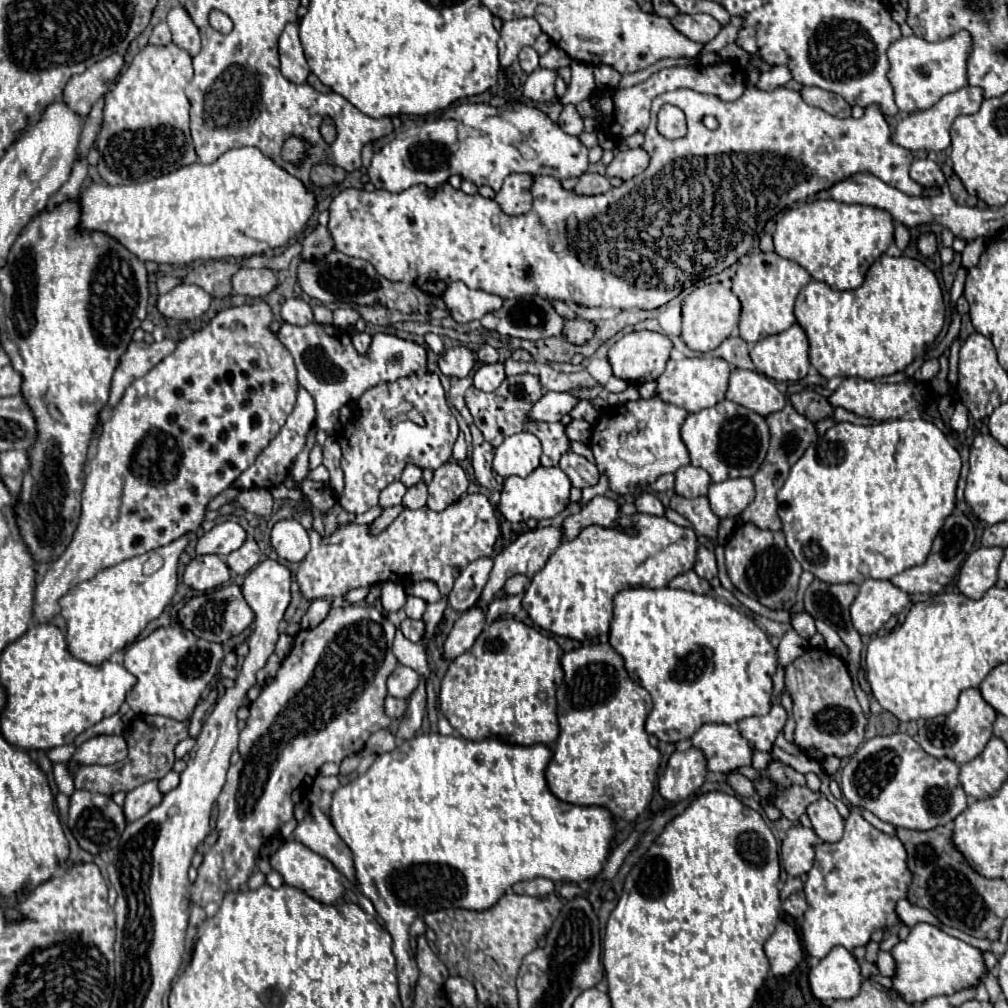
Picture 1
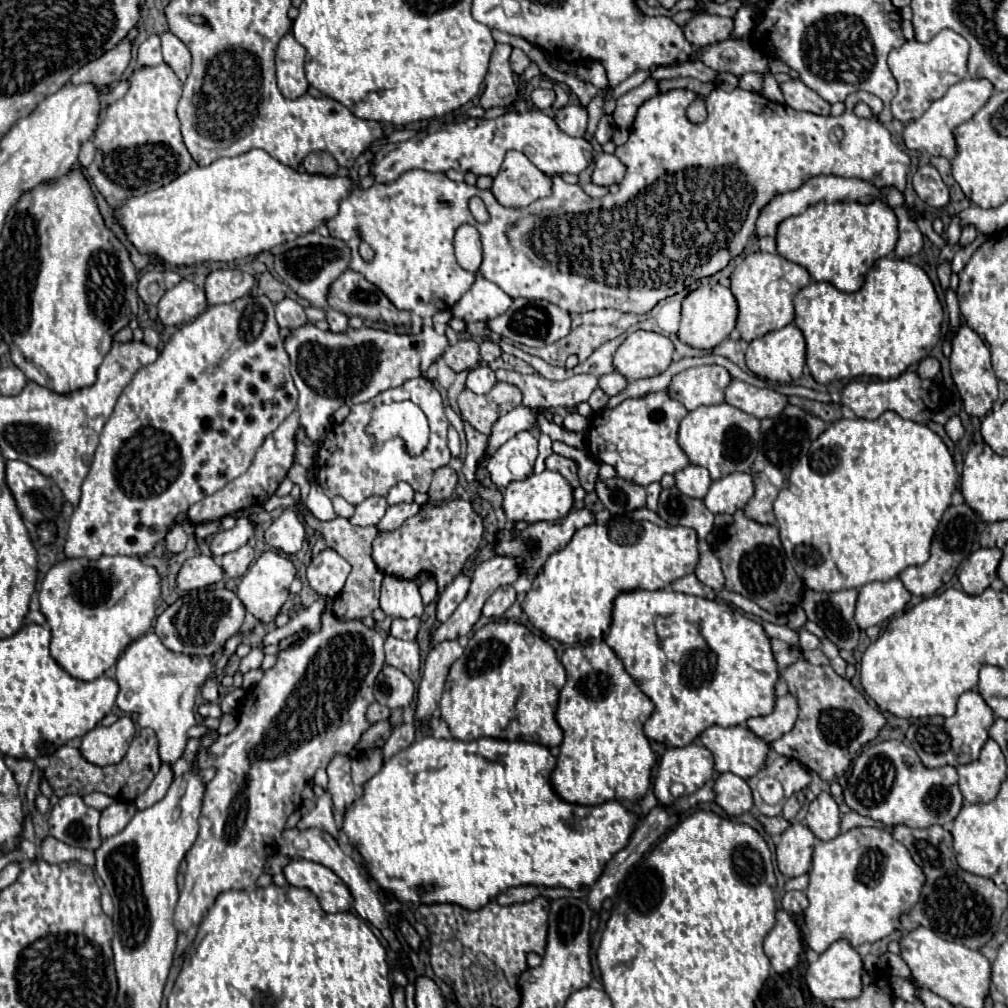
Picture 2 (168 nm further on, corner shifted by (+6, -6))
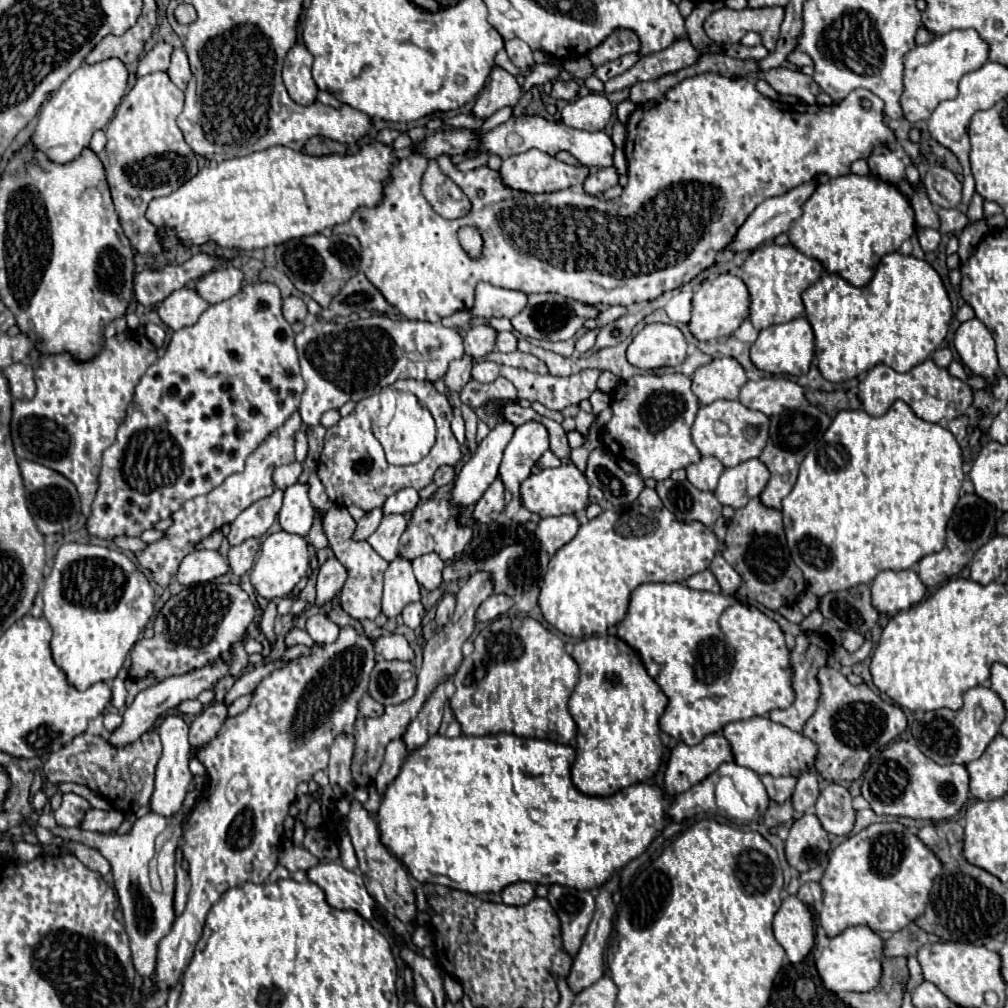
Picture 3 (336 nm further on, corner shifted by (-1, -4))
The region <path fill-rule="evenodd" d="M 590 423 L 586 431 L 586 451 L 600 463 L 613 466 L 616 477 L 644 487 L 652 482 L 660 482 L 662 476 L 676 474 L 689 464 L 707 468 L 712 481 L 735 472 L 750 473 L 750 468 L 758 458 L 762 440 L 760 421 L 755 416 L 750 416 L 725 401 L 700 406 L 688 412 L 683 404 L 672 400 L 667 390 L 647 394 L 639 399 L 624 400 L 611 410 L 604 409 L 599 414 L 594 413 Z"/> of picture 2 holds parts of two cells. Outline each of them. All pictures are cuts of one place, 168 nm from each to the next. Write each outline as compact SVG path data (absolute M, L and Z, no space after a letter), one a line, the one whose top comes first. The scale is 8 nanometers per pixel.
M667 390L647 394L639 399L627 399L615 408L604 409L599 414L594 413L586 431L586 451L600 463L609 464L615 468L616 477L647 487L652 482L660 482L662 476L674 475L679 470L689 466L689 458L679 447L677 438L681 421L687 416L685 406L668 395Z
M725 401L700 406L688 412L680 423L677 438L679 447L689 458L689 463L707 468L712 481L735 472L750 473L750 468L758 458L761 440L760 421Z

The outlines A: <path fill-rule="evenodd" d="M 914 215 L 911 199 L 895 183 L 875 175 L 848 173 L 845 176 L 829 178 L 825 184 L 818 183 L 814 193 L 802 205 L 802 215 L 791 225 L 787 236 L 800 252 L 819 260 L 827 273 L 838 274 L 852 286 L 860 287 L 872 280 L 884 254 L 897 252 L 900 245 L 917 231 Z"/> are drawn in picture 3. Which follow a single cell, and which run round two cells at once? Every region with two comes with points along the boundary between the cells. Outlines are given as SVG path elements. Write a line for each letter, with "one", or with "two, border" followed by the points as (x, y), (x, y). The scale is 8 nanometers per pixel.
A: one

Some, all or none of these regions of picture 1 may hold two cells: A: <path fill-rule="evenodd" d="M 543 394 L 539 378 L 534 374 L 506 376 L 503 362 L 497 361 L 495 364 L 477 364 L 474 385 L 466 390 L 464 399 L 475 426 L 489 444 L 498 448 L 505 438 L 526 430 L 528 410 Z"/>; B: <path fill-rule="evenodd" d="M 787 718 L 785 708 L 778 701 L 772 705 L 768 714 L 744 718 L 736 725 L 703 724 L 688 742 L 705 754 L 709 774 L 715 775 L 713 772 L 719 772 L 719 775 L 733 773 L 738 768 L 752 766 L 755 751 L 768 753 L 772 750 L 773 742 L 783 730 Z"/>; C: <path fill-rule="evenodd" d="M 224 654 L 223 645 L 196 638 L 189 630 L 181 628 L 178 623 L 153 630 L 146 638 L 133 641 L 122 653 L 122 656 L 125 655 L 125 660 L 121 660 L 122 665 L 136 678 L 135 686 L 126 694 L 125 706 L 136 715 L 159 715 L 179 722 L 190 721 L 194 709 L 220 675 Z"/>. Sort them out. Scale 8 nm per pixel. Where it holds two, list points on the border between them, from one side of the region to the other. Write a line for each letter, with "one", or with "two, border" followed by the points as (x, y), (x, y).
A: two, border (506, 376), (493, 391), (483, 391), (474, 384)
B: two, border (736, 725), (740, 733), (756, 750)
C: one

